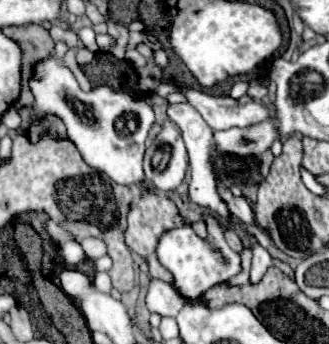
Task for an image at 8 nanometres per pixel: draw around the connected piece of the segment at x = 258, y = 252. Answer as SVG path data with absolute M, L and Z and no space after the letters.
M257 241L251 243L251 251L253 251L253 263L251 263L251 283L261 281L261 277L265 275L265 271L273 265L271 263L271 255L267 253L265 247L261 247Z

